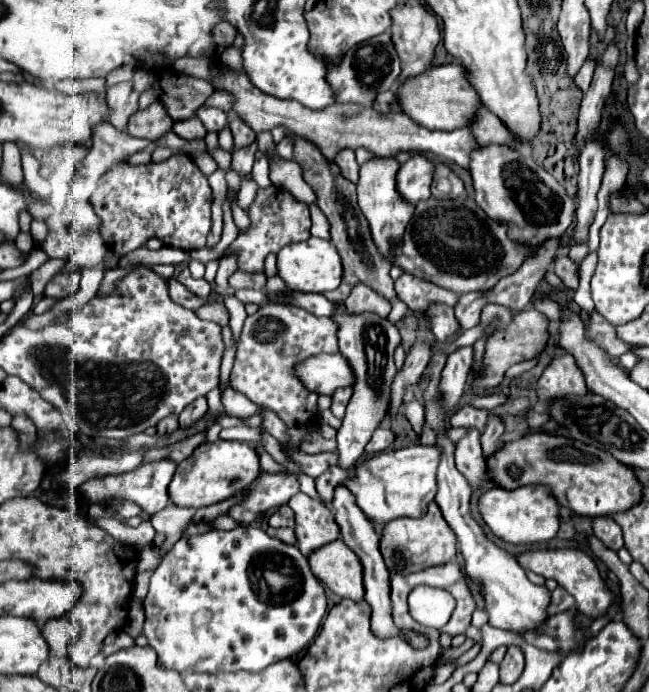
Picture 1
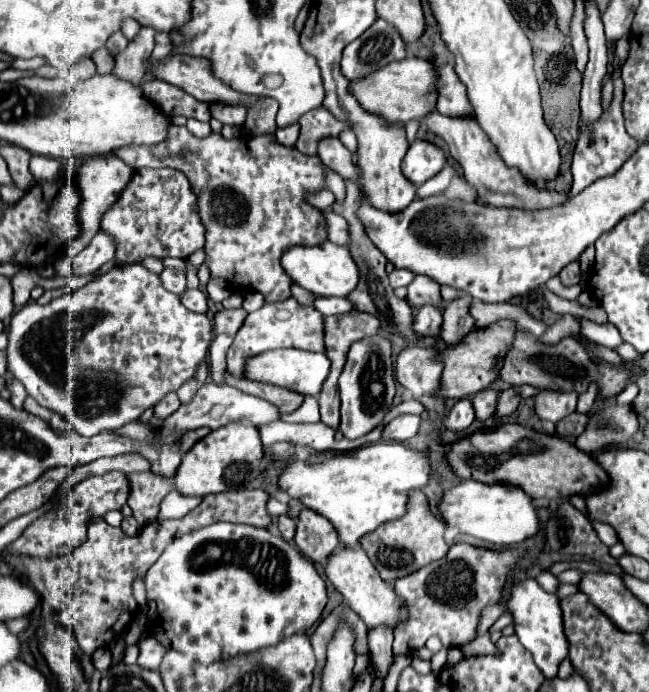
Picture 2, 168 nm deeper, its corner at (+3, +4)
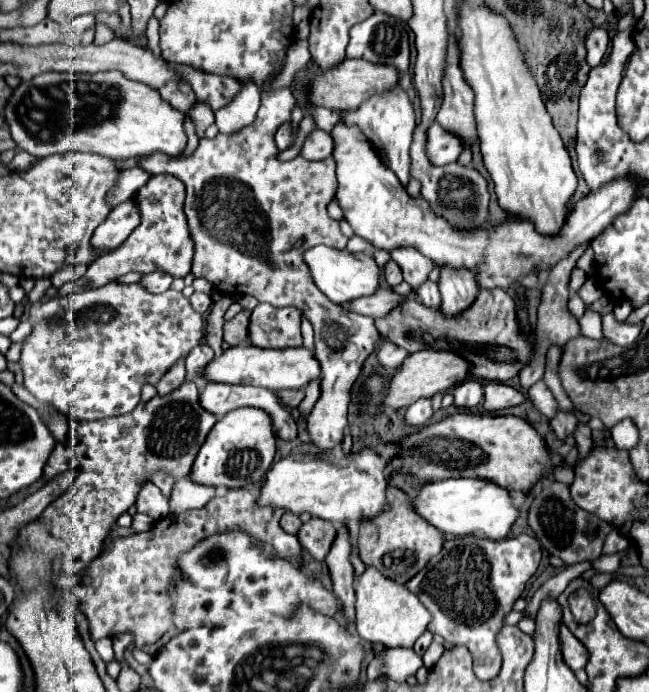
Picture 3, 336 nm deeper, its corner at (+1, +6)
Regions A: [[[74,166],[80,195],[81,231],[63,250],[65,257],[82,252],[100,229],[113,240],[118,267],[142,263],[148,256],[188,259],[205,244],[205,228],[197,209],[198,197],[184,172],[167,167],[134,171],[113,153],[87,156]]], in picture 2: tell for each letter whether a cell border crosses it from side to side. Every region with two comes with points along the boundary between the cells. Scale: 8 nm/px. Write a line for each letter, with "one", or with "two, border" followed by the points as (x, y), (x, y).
A: two, border (134, 171), (114, 201), (101, 214), (99, 222), (101, 228)

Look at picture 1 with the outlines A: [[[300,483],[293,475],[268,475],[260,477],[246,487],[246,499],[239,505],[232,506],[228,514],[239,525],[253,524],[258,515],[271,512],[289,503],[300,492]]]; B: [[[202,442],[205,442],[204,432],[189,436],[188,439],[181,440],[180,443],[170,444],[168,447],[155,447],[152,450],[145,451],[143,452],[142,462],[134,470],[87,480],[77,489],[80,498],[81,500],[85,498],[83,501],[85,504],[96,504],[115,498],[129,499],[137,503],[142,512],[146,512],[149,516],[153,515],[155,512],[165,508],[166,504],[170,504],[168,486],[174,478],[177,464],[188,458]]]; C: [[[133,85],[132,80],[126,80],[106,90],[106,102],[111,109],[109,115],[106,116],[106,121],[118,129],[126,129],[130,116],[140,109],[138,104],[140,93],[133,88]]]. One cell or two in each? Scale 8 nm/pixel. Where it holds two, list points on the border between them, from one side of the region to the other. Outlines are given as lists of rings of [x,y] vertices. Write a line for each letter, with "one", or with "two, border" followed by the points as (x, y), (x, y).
A: one
B: two, border (140, 464), (164, 458), (171, 459), (176, 464)
C: one

